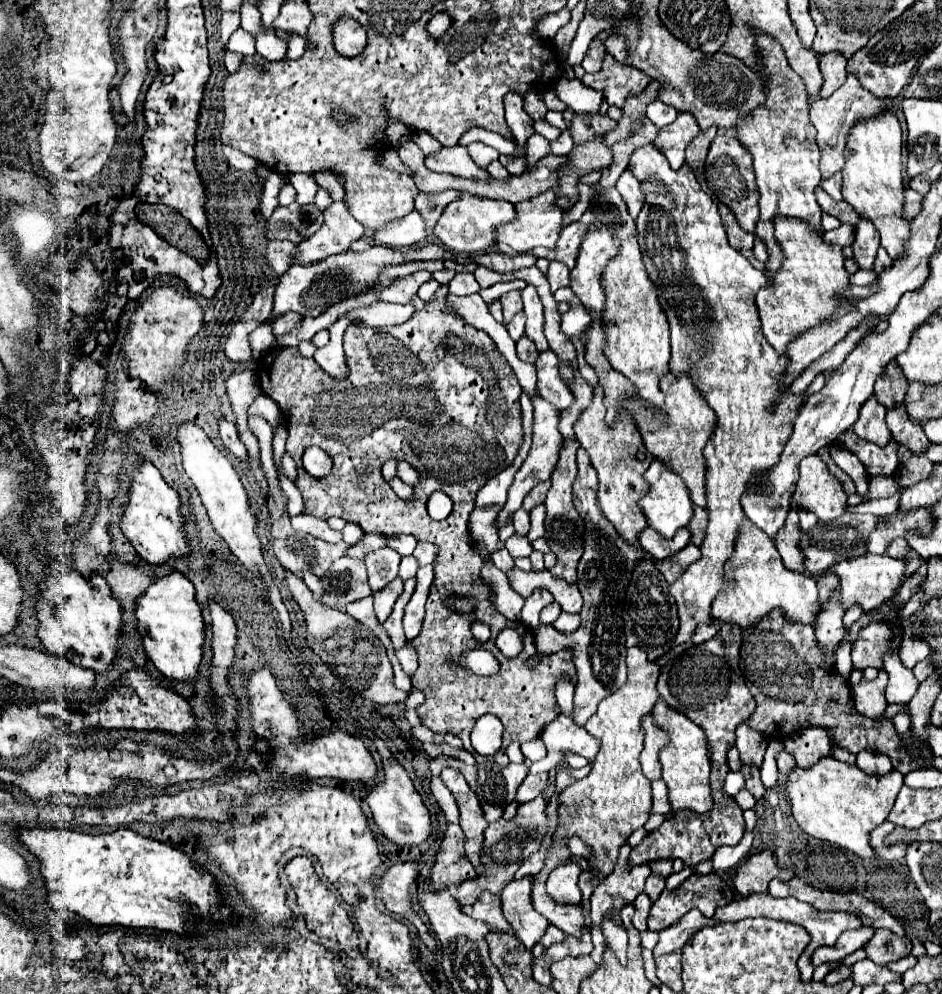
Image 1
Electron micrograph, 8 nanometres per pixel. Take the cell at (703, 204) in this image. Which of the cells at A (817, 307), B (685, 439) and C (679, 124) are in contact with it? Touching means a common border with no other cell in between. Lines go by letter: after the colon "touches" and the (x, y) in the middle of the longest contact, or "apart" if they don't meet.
A: touches (761, 322)
B: touches (711, 432)
C: touches (666, 157)

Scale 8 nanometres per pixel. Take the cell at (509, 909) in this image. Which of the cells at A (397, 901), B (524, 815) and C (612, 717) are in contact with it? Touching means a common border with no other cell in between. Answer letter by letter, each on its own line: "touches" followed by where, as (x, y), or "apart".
A: apart
B: touches (505, 886)
C: touches (533, 906)

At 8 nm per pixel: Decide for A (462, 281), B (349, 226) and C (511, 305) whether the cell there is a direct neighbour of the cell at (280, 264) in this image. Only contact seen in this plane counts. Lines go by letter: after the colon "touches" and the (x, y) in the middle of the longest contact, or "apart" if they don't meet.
A: apart
B: touches (298, 253)
C: apart

